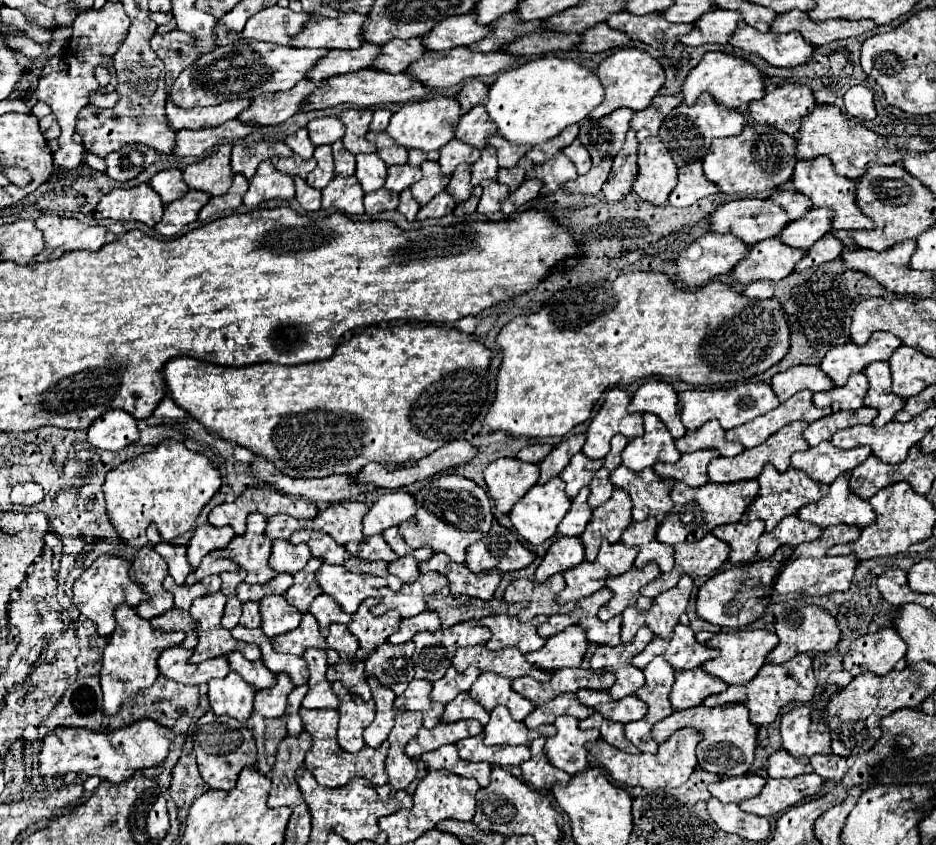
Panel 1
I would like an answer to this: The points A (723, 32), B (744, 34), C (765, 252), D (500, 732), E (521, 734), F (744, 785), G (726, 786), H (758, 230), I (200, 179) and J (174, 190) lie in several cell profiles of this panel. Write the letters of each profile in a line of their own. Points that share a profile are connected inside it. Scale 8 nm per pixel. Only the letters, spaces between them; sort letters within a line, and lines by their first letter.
A
B
C
D E
F G
H
I
J

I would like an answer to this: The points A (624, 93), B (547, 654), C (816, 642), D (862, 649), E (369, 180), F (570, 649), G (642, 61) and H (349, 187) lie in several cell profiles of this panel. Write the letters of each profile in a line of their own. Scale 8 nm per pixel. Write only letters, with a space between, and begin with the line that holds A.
A G
B F
C
D
E
H

